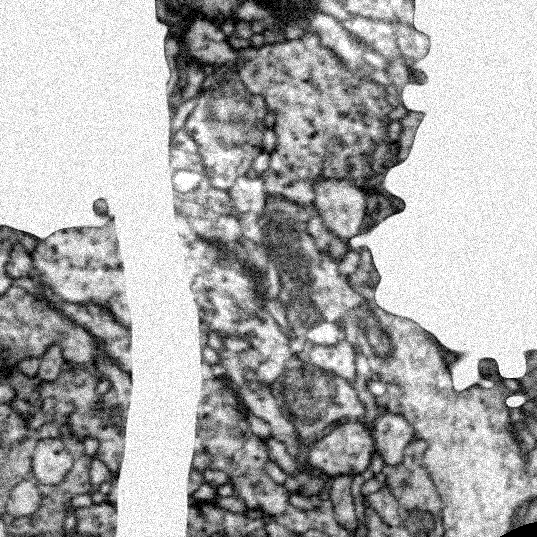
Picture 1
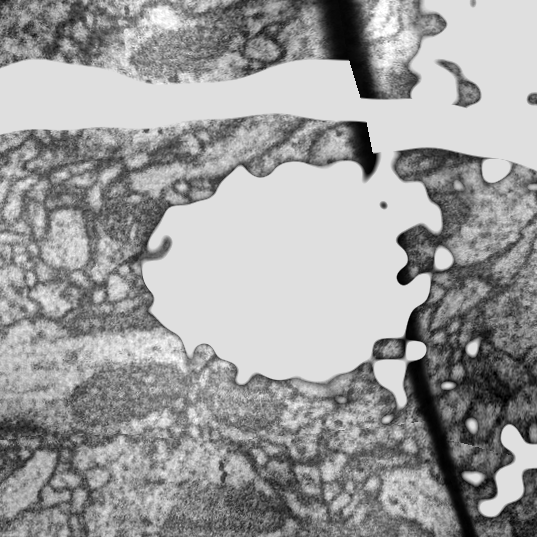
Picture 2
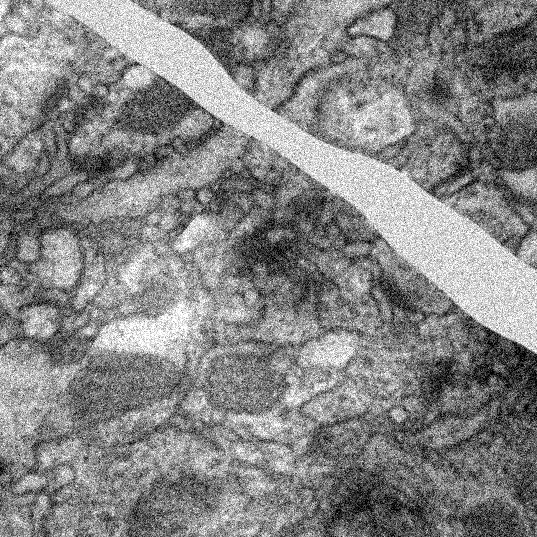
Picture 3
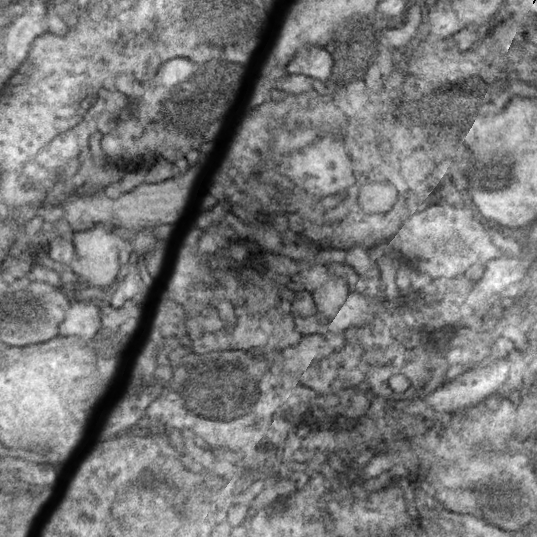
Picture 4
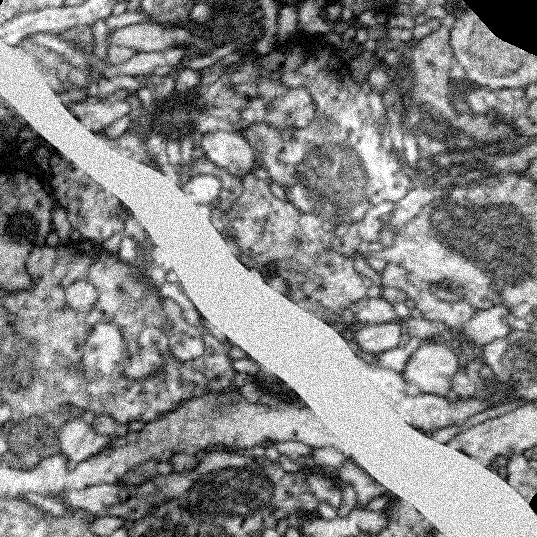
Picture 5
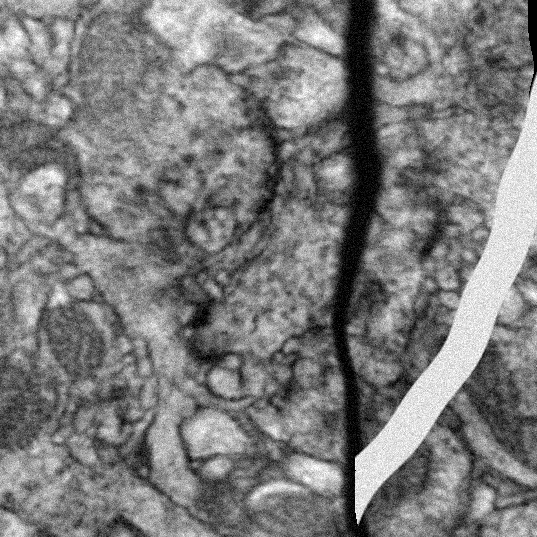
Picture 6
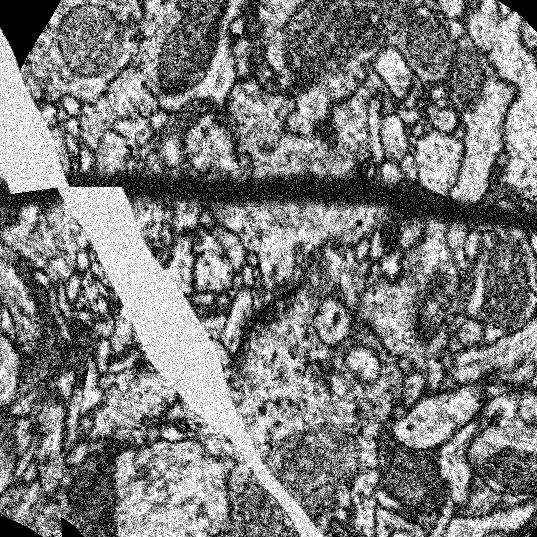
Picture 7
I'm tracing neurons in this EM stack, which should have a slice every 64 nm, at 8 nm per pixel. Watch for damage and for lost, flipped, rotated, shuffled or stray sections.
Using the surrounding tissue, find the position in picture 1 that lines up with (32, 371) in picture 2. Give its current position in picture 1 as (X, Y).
(462, 440)

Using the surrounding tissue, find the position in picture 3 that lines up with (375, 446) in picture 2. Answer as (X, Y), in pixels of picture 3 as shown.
(340, 419)

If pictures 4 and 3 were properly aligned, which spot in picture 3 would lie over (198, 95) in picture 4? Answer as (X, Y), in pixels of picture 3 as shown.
(164, 97)

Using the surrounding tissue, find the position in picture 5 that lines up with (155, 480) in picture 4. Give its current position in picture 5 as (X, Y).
(437, 126)

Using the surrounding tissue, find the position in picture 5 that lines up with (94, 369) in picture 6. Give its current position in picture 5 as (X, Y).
(266, 487)

